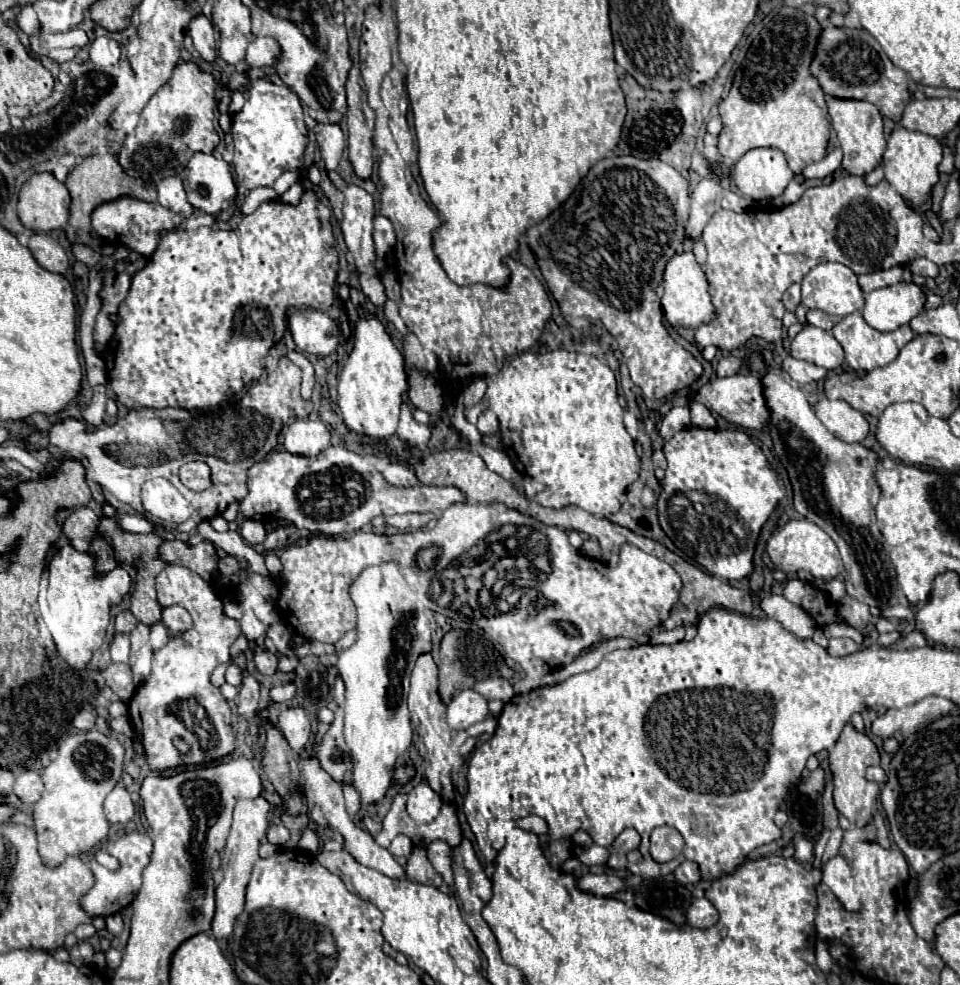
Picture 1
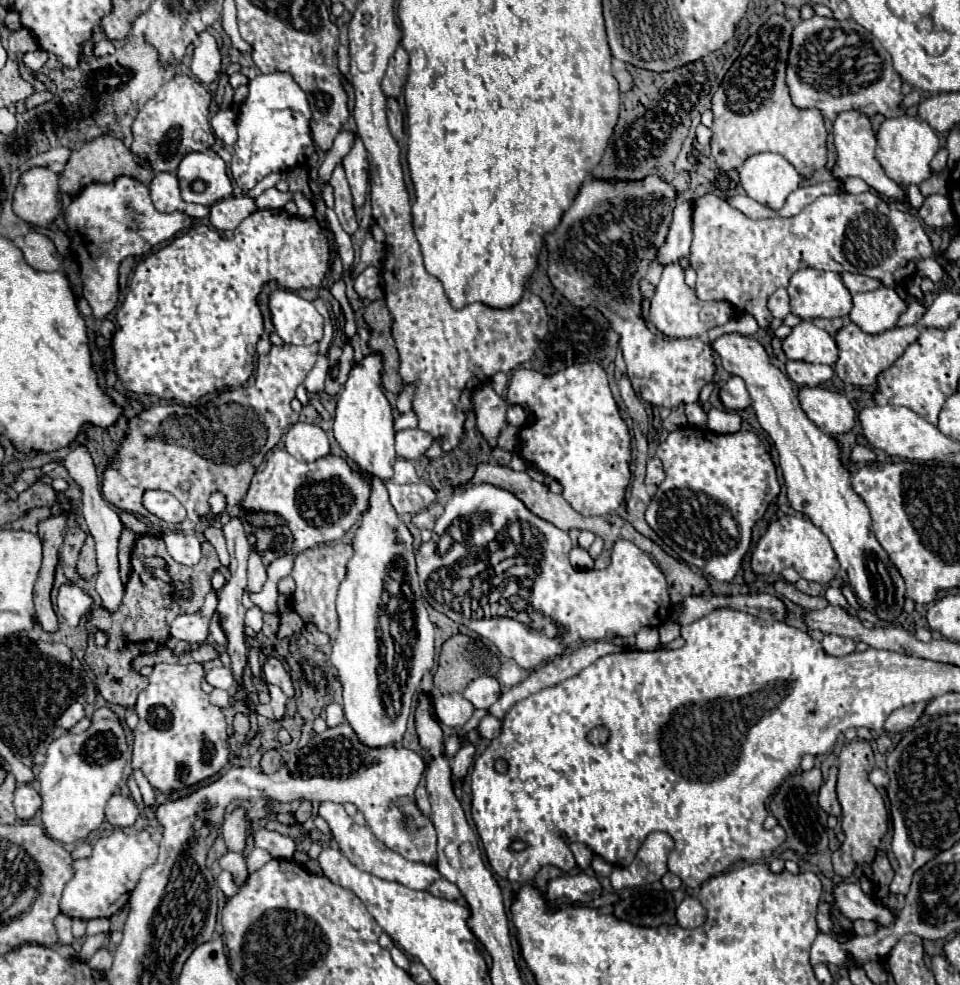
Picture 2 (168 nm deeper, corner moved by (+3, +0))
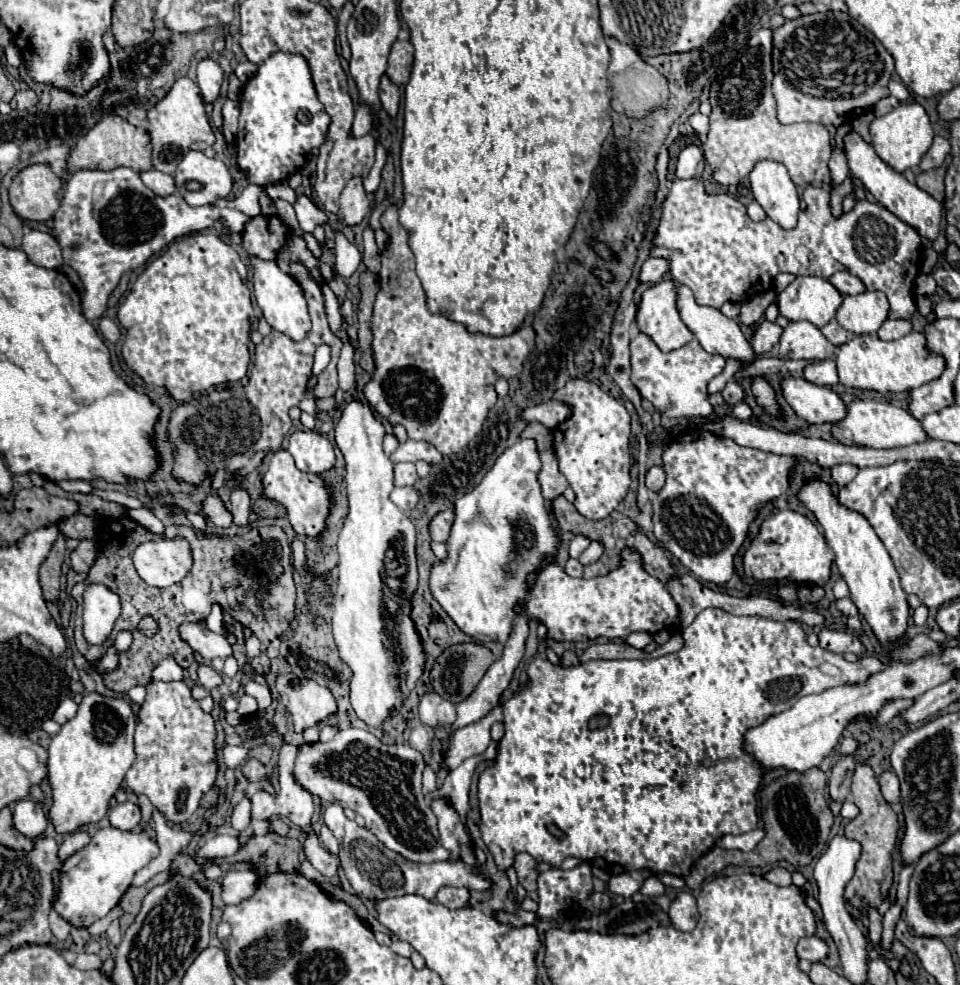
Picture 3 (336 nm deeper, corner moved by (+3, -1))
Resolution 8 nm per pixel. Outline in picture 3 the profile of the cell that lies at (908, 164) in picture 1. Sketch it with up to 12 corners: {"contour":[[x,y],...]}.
{"contour":[[900,102],[872,120],[876,154],[904,172],[932,144],[926,110]]}

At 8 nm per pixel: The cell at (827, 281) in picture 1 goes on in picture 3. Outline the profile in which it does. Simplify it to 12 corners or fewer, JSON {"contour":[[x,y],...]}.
{"contour":[[798,276],[780,314],[822,328],[842,304],[824,278]]}

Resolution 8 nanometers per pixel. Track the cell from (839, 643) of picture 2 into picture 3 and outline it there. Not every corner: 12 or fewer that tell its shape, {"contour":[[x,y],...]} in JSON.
{"contour":[[820,628],[822,648],[836,654],[866,652],[850,632]]}

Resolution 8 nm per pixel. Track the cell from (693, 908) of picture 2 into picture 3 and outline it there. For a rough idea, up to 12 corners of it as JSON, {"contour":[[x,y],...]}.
{"contour":[[680,892],[668,916],[680,932],[692,932],[698,922],[696,898]]}

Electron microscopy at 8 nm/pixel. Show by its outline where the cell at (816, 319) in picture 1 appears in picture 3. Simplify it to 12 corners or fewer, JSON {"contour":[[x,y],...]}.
{"contour":[[836,320],[820,328],[822,334],[834,344],[842,346],[852,338]]}

